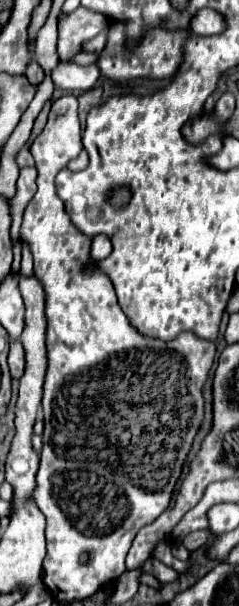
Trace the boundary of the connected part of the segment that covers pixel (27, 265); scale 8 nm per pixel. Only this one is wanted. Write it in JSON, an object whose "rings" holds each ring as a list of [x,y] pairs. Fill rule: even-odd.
{"rings":[[[21,241],[22,244],[22,258],[21,258],[21,268],[20,274],[24,276],[33,275],[33,258],[30,253],[28,245]]]}

